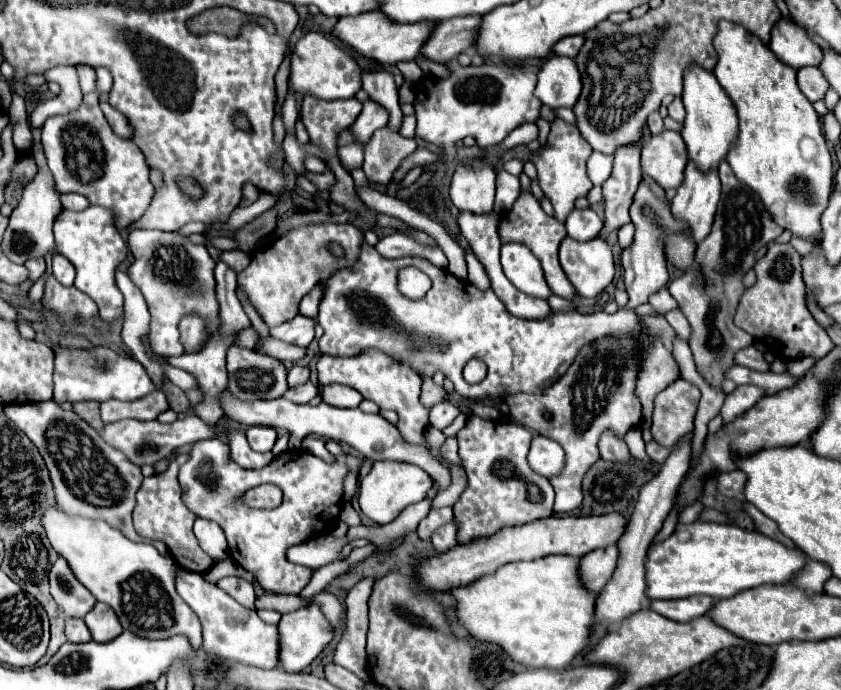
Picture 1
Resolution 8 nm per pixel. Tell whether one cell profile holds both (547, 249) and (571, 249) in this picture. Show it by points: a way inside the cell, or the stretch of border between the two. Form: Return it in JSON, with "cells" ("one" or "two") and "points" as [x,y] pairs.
{"cells":"two","points":[[568,237],[559,246],[558,259],[569,282],[575,287],[578,297]]}

